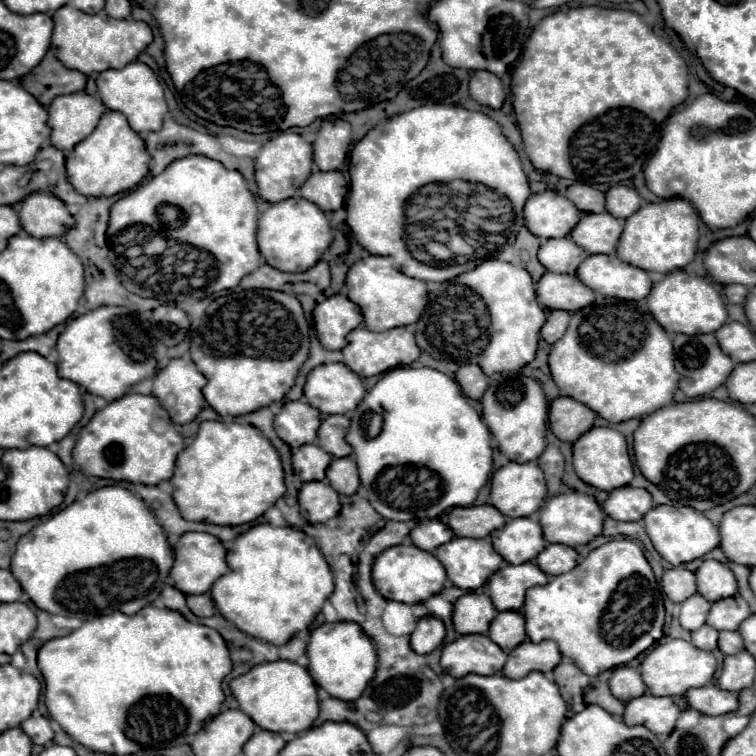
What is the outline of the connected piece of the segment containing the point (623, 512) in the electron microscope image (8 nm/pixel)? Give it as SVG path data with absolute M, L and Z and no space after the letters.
M624 486L612 490L602 508L614 520L638 522L644 518L646 512L654 508L654 504L652 504L652 496L644 488Z

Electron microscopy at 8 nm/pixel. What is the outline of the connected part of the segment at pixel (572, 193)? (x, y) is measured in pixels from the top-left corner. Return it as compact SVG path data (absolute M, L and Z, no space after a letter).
M574 184L566 192L580 212L604 212L604 194L588 184Z

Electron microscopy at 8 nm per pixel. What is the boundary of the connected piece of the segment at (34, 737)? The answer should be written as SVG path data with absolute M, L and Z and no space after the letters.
M38 710L30 718L26 718L22 722L22 730L30 736L30 740L34 744L40 744L40 746L48 746L52 742L52 738L54 738L54 732L50 728L48 718L44 718Z

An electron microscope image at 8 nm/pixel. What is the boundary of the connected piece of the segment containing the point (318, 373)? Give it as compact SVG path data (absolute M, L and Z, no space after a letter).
M322 364L314 368L304 386L304 398L308 404L320 410L322 416L346 414L354 410L364 398L366 390L360 376L356 376L348 366Z

